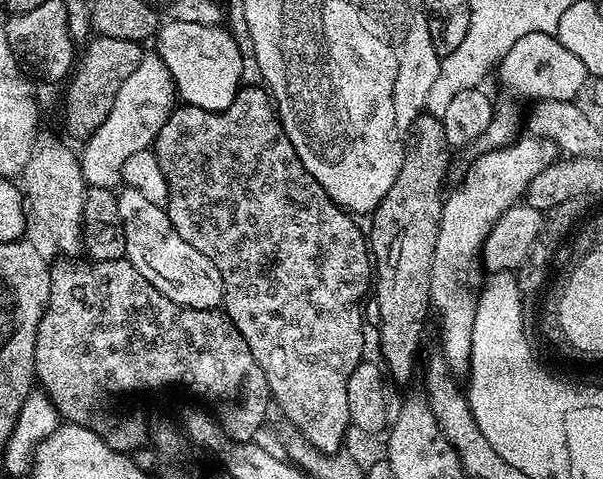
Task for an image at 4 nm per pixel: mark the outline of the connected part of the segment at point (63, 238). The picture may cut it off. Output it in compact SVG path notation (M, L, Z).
M37 134L20 174L20 187L32 218L27 222L24 239L32 243L32 247L47 261L59 255L79 256L84 247L82 222L88 203L88 186L83 179L81 160L75 150L73 153L68 146L50 135Z

